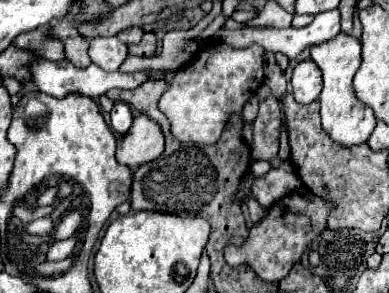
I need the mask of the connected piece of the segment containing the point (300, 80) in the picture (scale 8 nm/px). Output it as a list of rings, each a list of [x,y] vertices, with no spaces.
[[[308,59],[300,61],[292,73],[292,95],[298,103],[312,103],[322,91],[322,73],[318,65]]]

